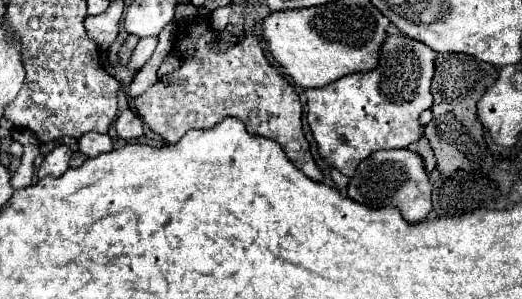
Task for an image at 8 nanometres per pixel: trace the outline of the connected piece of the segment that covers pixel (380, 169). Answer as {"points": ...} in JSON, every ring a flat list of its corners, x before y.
{"points":[[391,149,391,151,377,151,357,167,355,175,349,181,349,197,361,205,381,209,381,207,395,207,401,215,411,223,421,223,427,219,429,211,433,209,433,185,425,171,423,157,411,153,407,149]]}

